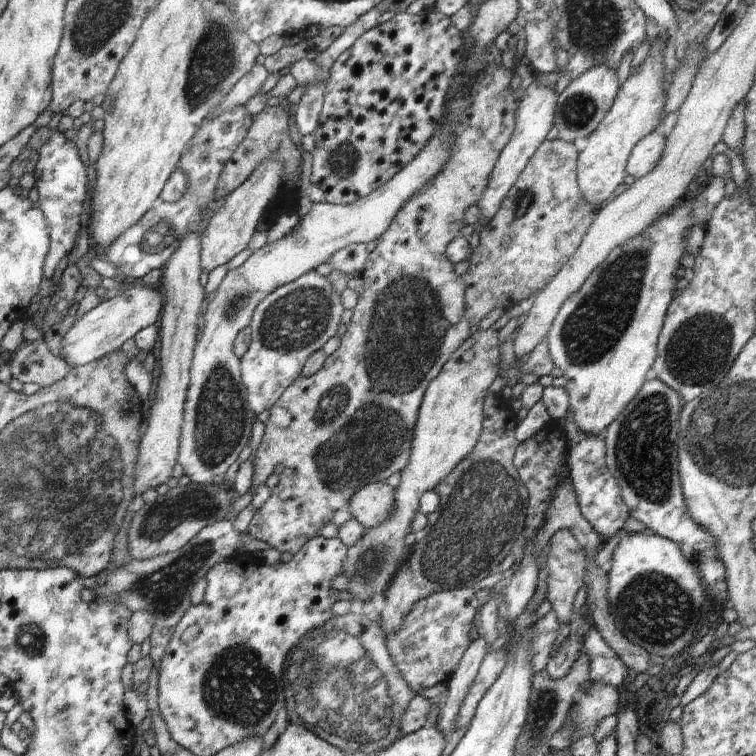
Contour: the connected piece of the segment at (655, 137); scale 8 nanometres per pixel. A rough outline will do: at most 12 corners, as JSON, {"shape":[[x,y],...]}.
{"shape":[[659,129],[630,152],[626,174],[636,180],[654,170],[667,138]]}

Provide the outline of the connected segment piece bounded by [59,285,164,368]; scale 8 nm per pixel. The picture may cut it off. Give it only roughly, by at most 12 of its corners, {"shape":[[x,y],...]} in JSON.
{"shape":[[145,285],[104,295],[60,342],[85,366],[158,325],[164,291]]}

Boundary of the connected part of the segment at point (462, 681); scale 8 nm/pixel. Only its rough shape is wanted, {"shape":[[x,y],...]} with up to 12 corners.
{"shape":[[479,635],[448,680],[448,698],[435,726],[447,738],[487,654]]}

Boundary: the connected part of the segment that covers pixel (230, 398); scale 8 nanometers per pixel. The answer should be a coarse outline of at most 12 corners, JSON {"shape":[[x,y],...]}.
{"shape":[[446,124],[352,204],[229,271],[189,373],[178,464],[225,484],[251,442],[238,334],[258,304],[353,243],[382,236],[450,158]]}

